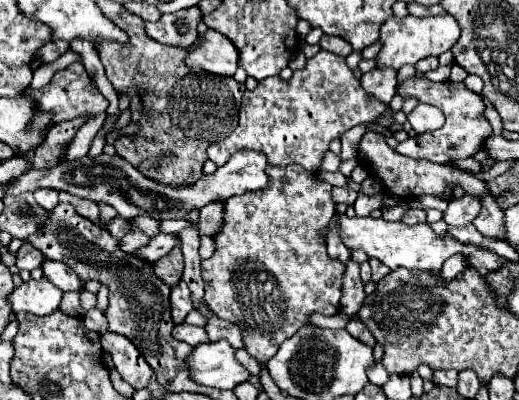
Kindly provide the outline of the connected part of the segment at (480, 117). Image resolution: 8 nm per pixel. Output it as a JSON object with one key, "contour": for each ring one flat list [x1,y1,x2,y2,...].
{"contour":[[408,78,402,84,396,86,396,92,402,98,418,98,424,104,432,104,436,108,440,108,446,116,446,122,440,130,430,132,430,134,422,134,422,136,414,136,408,138,404,142,398,142,396,152,408,158,424,158,430,162,450,162,450,160,458,160,458,158,470,158,474,156,480,148,482,142,486,140,486,136,492,134,490,122,484,118,484,102,480,94,470,92,462,82,430,82,428,78]]}

